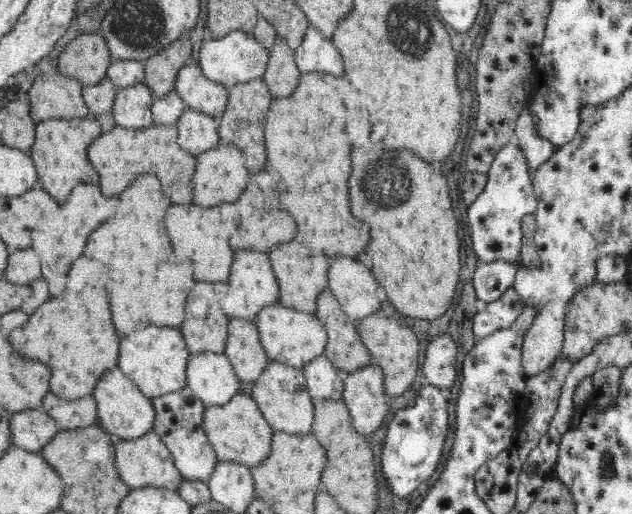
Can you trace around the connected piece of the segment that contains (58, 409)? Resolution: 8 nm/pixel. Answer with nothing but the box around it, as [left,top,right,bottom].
[41,391,98,429]

